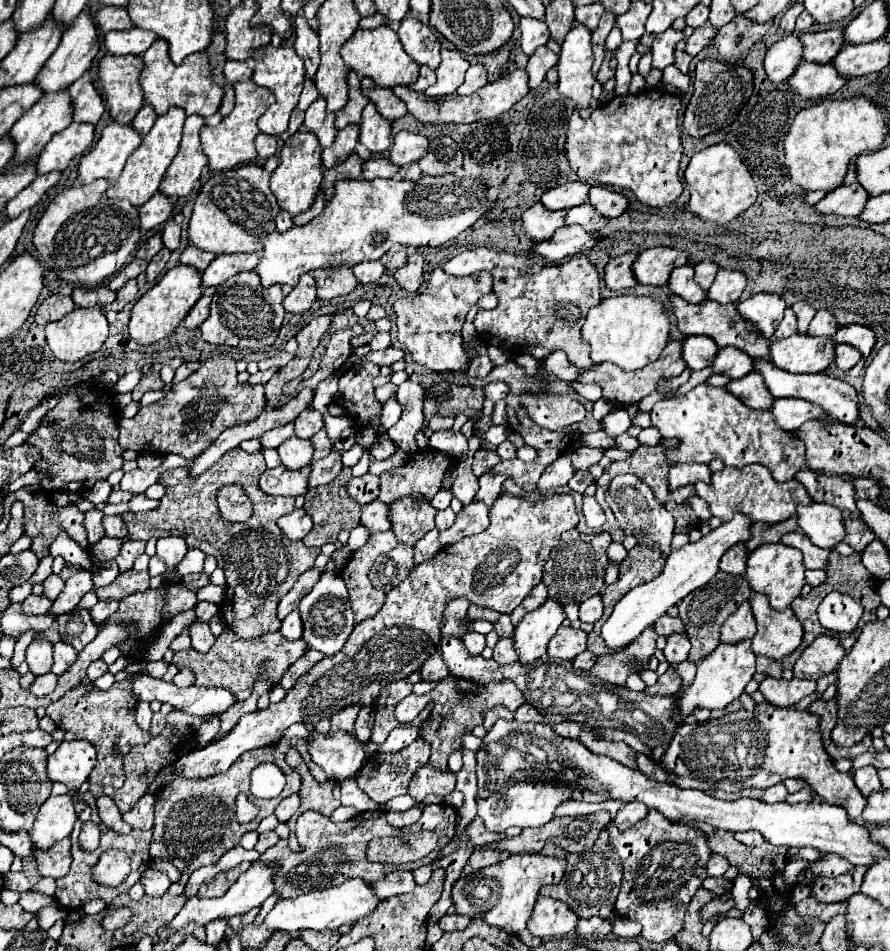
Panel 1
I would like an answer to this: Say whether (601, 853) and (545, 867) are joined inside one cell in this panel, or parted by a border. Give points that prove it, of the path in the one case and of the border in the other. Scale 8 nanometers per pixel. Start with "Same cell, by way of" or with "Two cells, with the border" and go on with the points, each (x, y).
Two cells, with the border (539, 897), (539, 891), (544, 885), (556, 885), (562, 881), (567, 866), (567, 862), (564, 859), (549, 857), (548, 855), (541, 855), (540, 853)

